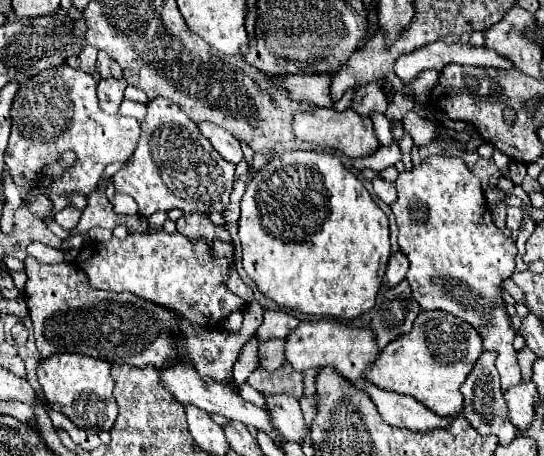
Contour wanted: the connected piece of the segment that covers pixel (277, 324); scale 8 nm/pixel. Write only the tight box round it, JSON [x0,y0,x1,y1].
[257,309,301,341]

